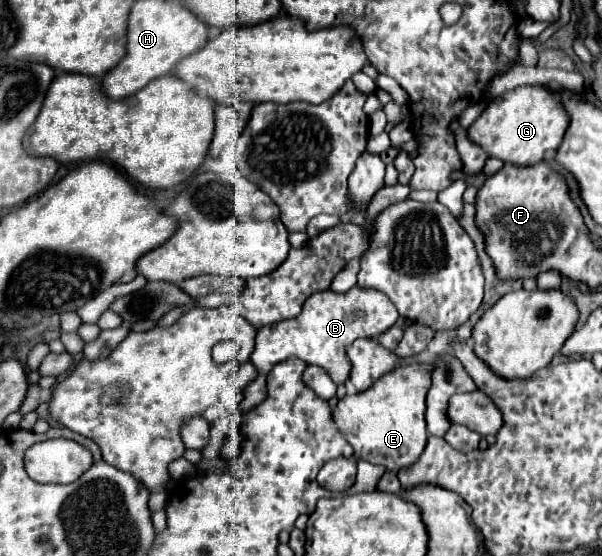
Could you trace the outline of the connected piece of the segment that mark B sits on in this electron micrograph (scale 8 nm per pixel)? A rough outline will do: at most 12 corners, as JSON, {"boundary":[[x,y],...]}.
{"boundary":[[319,291],[257,331],[259,375],[297,357],[343,385],[345,349],[399,319],[377,291]]}

